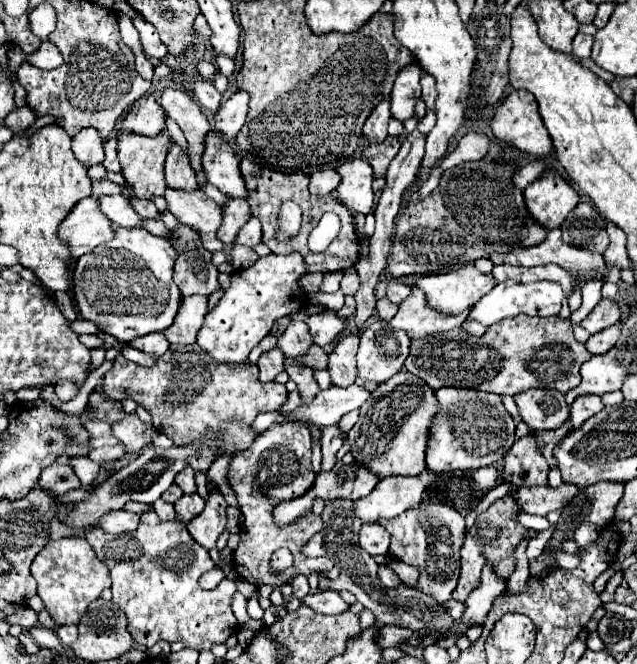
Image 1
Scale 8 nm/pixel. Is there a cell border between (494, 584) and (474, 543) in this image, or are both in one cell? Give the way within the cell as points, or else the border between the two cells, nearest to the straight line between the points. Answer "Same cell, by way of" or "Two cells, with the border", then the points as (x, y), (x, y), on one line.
Two cells, with the border (464, 602), (468, 599), (471, 591), (478, 587), (483, 567), (488, 562), (494, 562), (498, 574), (508, 578)

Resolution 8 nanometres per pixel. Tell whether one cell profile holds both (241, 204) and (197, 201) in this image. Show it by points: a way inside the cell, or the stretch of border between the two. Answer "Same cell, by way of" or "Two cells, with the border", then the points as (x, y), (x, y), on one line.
Two cells, with the border (222, 206), (222, 225), (218, 228), (217, 237), (219, 238), (219, 241), (222, 241), (226, 244)

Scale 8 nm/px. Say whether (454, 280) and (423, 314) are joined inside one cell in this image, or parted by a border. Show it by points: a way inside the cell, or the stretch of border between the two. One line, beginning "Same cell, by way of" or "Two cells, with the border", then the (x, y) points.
Two cells, with the border (415, 280), (418, 290), (423, 290), (426, 293), (429, 305), (442, 314), (454, 315), (472, 307)

